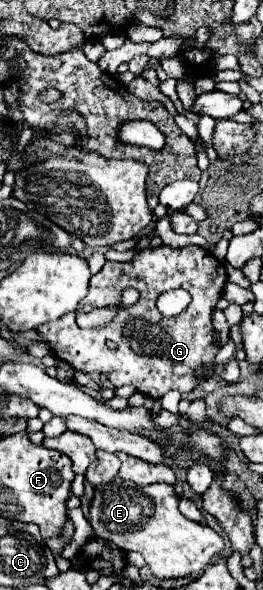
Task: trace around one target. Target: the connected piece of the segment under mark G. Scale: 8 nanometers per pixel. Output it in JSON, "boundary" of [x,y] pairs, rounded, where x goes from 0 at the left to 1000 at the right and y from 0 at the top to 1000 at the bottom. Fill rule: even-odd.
{"boundary":[[[555,419],[487,446],[403,442],[395,453],[342,473],[335,500],[304,510],[297,531],[335,531],[395,517],[449,517],[479,486],[532,493],[532,507],[494,520],[464,520],[411,554],[304,558],[289,551],[289,531],[259,531],[167,554],[144,554],[144,564],[190,581],[213,605],[259,612],[289,629],[403,632],[433,656],[502,653],[578,676],[608,676],[646,659],[722,666],[760,649],[745,625],[806,622],[821,598],[837,595],[806,551],[806,524],[821,520],[852,483],[852,449],[768,419]],[[684,486],[730,500],[722,517],[669,537],[624,537],[593,524],[593,507],[624,493]]]}

